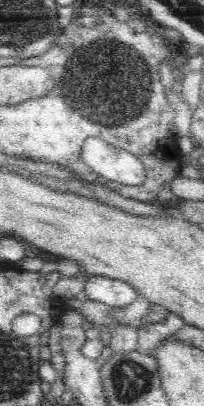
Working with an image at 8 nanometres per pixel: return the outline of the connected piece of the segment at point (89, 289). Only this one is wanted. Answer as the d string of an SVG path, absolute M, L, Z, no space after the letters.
M95 275L89 276L83 294L89 300L95 300L110 307L124 307L141 298L128 282Z

